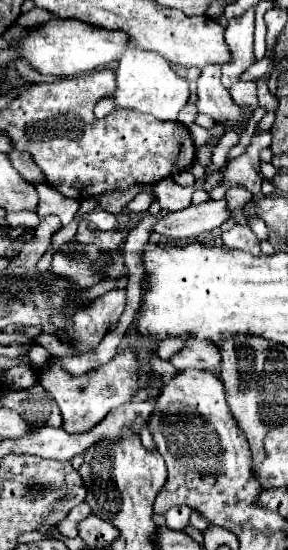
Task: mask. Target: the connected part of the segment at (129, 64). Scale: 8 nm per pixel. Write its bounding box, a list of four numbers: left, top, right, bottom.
[94,47,188,121]

